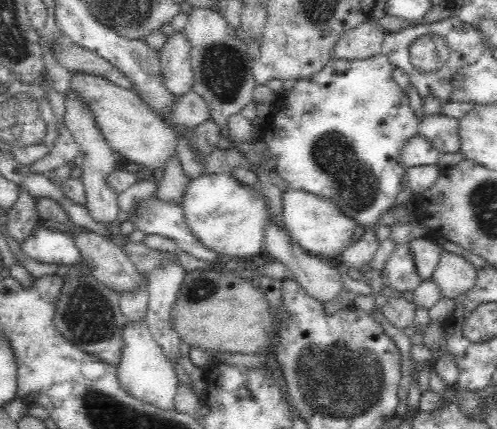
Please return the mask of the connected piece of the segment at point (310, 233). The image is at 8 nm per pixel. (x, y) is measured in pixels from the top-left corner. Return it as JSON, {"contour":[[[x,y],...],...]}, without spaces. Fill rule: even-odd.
{"contour":[[[287,188],[283,193],[283,219],[286,230],[301,248],[327,261],[338,261],[358,238],[359,225],[335,202],[312,193]]]}

